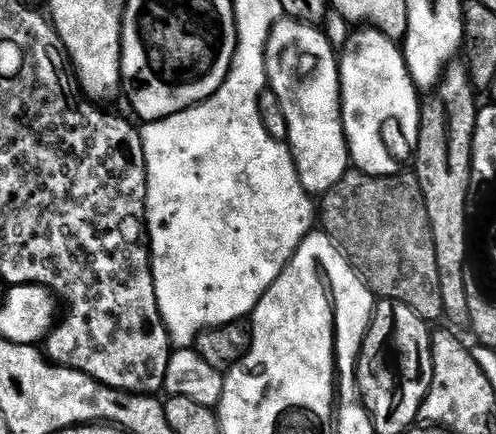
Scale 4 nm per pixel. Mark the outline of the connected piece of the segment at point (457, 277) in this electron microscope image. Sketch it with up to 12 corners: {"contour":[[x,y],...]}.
{"contour":[[450,64],[424,99],[415,173],[445,318],[469,321],[479,101]]}

